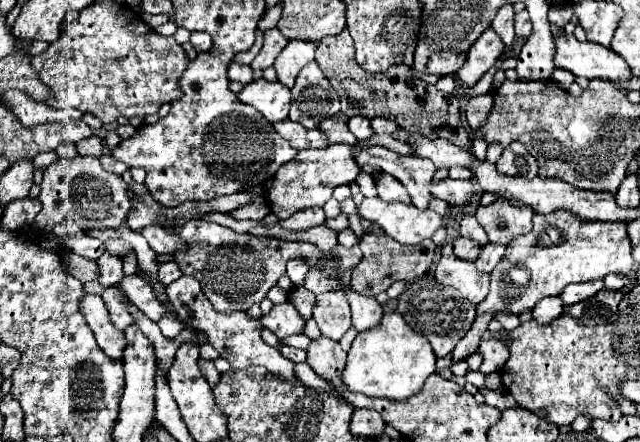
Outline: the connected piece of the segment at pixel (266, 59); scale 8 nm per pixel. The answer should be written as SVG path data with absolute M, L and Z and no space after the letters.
M277 27L267 29L267 31L265 31L263 49L261 49L261 53L259 53L259 55L253 59L253 63L251 63L253 71L259 73L259 71L271 67L273 61L277 59L277 55L285 49L285 45L287 45L287 39L281 35L281 31L279 31Z

